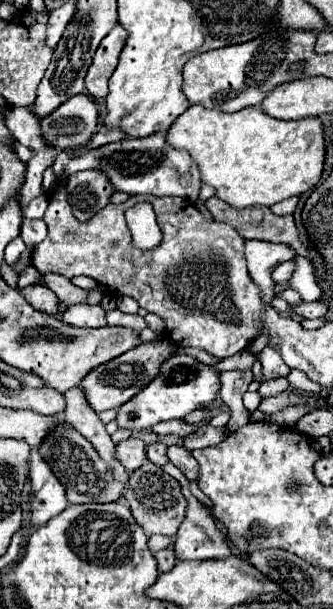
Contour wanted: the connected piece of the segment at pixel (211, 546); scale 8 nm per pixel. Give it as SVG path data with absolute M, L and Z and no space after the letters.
M173 463L163 465L163 469L165 469L173 479L179 481L181 491L183 491L183 495L185 495L185 499L187 499L187 515L185 515L185 519L183 519L179 531L177 531L177 539L175 539L175 545L173 545L177 559L223 559L223 557L229 557L231 551L229 551L229 545L227 545L225 535L217 529L215 517L211 515L211 511L209 511L207 507L199 505L199 501L191 495L187 477L185 477Z

